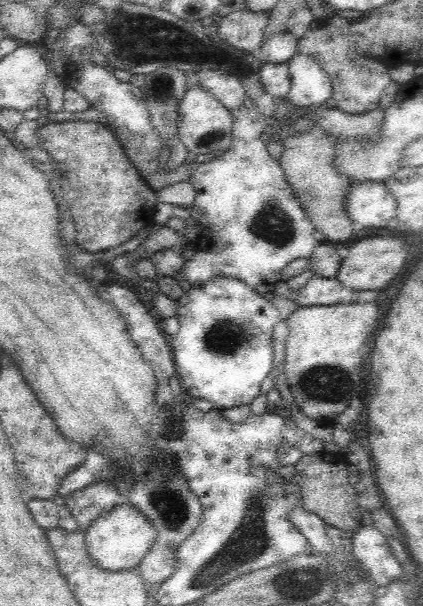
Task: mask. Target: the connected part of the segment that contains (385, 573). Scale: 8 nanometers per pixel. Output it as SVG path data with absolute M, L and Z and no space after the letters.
M362 524L359 528L355 528L353 536L351 536L351 542L354 558L364 566L366 576L368 576L375 586L385 586L385 584L389 584L393 580L403 581L401 580L401 578L405 578L403 568L401 568L401 564L399 564L393 553L391 553L387 537L372 524Z

